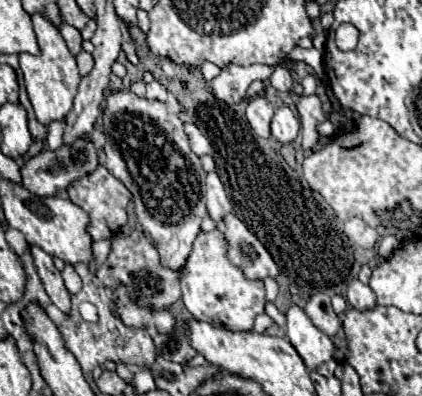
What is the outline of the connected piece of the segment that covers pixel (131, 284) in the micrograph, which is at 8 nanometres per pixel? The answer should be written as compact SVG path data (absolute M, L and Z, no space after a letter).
M136 227L130 235L114 235L112 237L112 253L106 259L104 265L98 267L96 277L102 281L108 289L118 289L126 285L130 297L136 301L138 307L152 309L152 311L164 311L170 309L180 297L180 275L178 271L172 271L164 265L160 265L158 249L148 241L144 231Z

